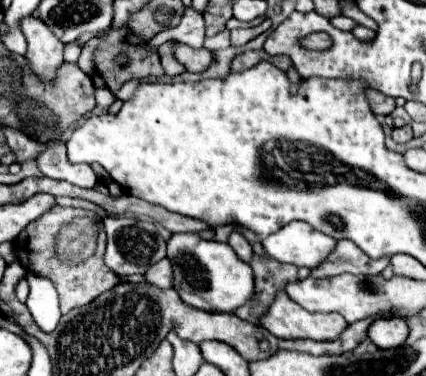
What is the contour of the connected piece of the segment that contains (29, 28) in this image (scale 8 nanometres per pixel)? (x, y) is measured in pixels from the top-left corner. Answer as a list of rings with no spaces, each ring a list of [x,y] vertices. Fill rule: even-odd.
[[[36,16],[24,18],[22,32],[26,36],[26,62],[32,74],[40,82],[52,82],[56,78],[56,70],[62,66],[62,48],[64,44],[44,26],[38,22]]]

